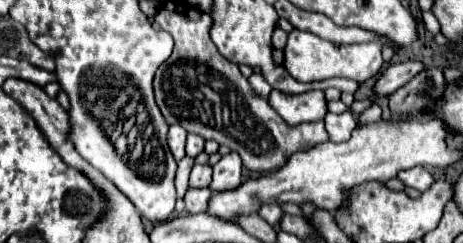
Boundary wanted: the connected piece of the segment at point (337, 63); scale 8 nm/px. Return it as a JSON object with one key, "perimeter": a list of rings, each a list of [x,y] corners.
{"perimeter":[[[294,29],[288,35],[288,43],[284,47],[284,67],[286,71],[300,83],[324,81],[330,77],[346,77],[358,83],[368,81],[374,77],[382,67],[382,41],[370,43],[352,43],[352,45],[334,45],[326,39],[320,39],[312,33]]]}

